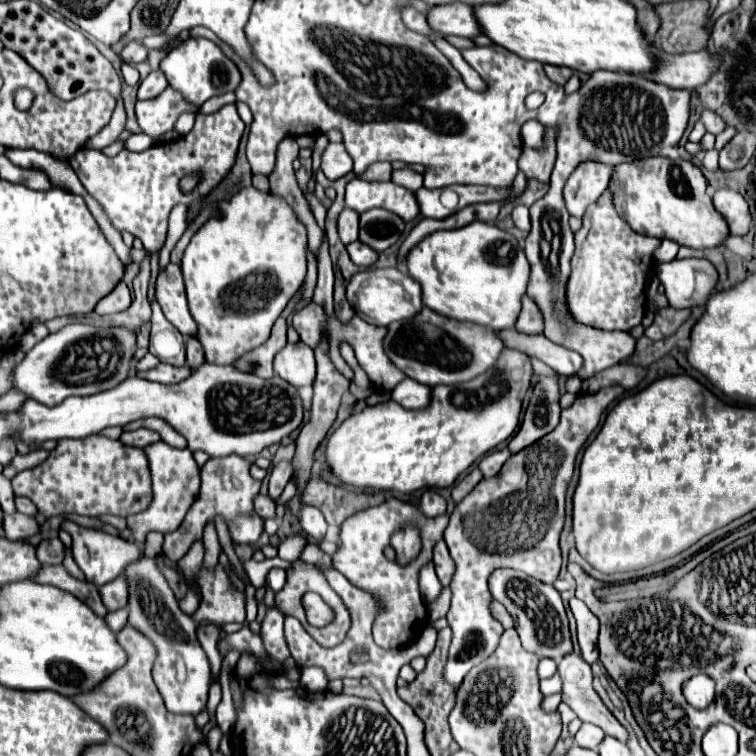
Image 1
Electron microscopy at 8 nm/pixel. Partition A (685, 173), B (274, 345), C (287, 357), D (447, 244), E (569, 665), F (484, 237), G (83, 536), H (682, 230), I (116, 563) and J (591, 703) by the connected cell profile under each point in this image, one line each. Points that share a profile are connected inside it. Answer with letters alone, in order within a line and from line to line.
A H
B
C
D F
E J
G I

